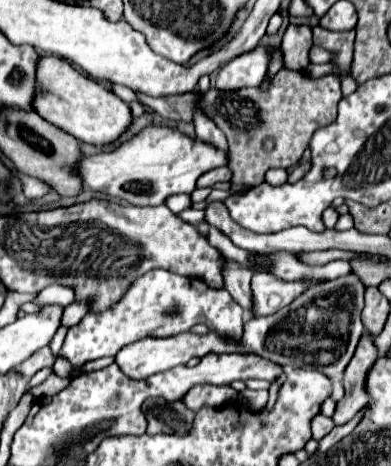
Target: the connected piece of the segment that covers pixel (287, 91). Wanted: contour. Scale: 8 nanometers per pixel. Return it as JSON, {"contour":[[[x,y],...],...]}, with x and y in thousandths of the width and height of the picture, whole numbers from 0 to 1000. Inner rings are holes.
{"contour":[[[818,54],[798,58],[798,86],[806,97],[826,99],[849,114],[849,139],[864,148],[859,157],[839,157],[829,165],[793,165],[777,152],[747,152],[721,144],[685,178],[660,187],[624,187],[609,195],[558,195],[537,191],[527,200],[481,200],[481,204],[435,204],[409,212],[379,212],[373,204],[353,204],[368,225],[384,225],[404,247],[440,255],[496,264],[496,242],[512,238],[532,247],[578,290],[588,311],[588,367],[593,393],[609,401],[624,397],[665,397],[685,363],[726,358],[742,363],[772,341],[798,290],[808,277],[844,268],[859,255],[859,225],[875,212],[870,200],[870,157],[890,157],[900,135],[905,105],[905,67],[859,71],[839,67]],[[696,298],[701,320],[680,324],[675,303]]]}

